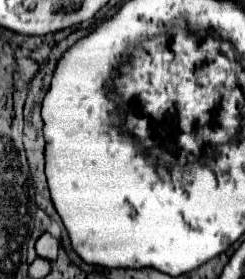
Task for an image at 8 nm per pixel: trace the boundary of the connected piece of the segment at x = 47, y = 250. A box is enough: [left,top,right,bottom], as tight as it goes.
[36,232,58,262]

